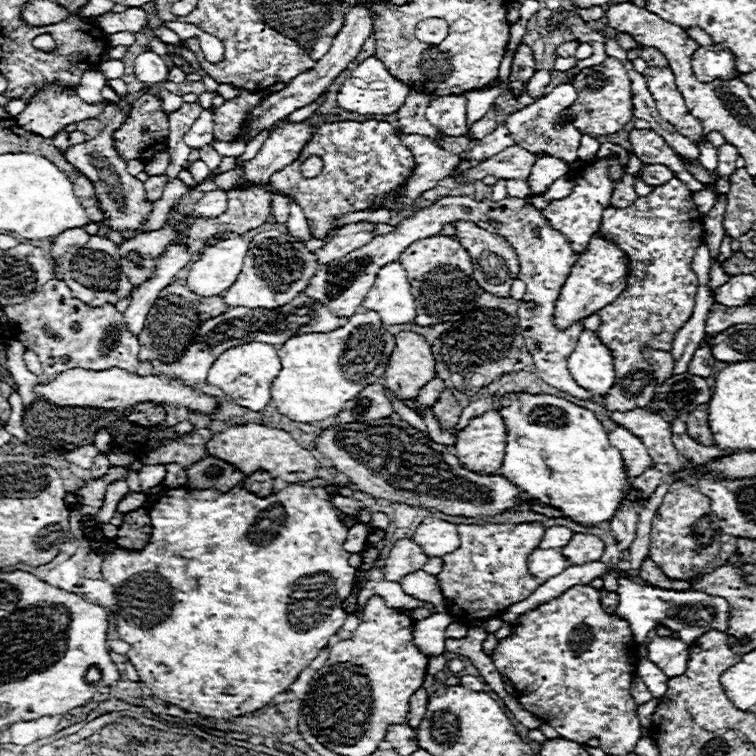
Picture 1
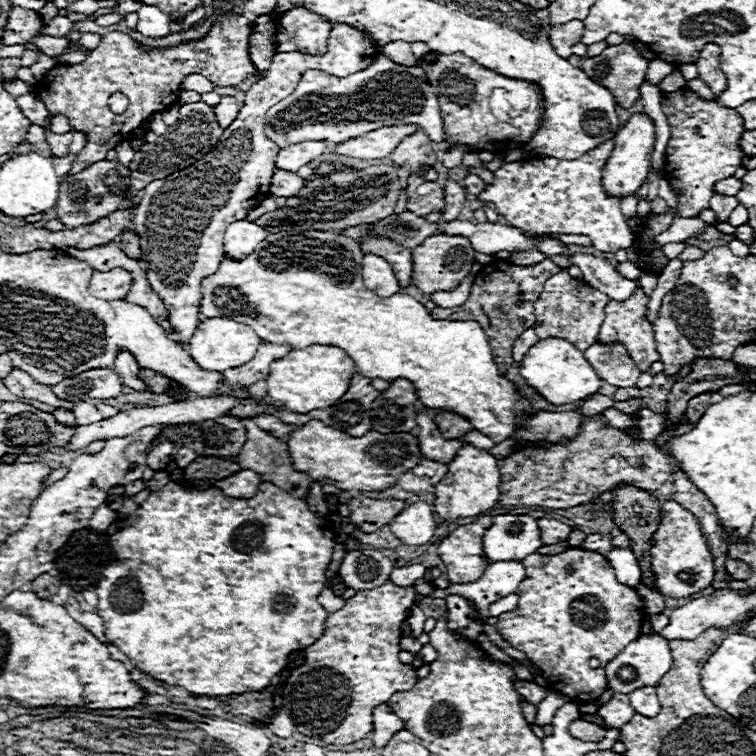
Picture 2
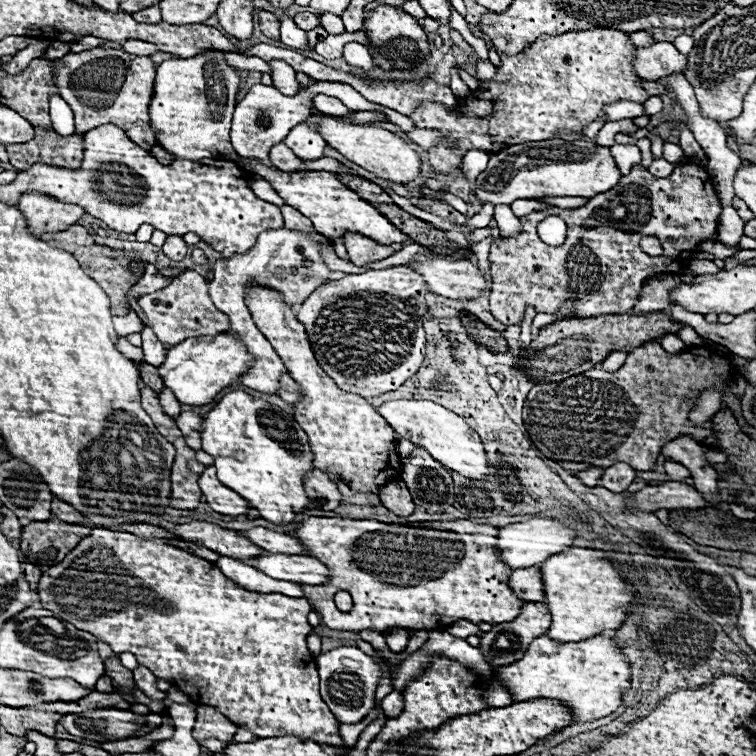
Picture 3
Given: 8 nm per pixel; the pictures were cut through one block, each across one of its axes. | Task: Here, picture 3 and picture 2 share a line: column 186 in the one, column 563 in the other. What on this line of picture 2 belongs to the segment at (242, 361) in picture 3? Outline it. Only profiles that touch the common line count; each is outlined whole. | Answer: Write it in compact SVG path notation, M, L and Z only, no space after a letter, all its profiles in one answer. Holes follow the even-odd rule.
M546 338L530 348L530 352L520 362L520 374L538 394L542 394L554 406L576 404L578 400L586 400L600 390L600 378L596 370L590 366L584 354L564 338Z

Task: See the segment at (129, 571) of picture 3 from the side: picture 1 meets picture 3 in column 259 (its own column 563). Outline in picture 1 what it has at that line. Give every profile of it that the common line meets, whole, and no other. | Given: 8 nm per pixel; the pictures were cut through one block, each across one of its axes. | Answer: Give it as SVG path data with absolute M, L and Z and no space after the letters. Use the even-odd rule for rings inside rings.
M572 586L558 598L528 610L516 620L512 634L498 640L490 658L494 668L514 684L518 702L554 726L562 738L580 744L598 738L606 754L628 754L638 744L640 722L630 696L638 644L628 620L604 612L596 588Z

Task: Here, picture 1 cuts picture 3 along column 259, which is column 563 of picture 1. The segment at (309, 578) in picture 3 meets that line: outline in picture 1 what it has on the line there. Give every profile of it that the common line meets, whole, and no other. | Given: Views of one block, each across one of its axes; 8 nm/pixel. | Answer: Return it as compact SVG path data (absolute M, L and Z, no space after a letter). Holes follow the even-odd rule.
M536 548L530 556L528 556L528 570L532 576L536 576L540 582L560 574L560 570L564 570L564 566L570 566L568 558L564 558L558 550L548 548Z

